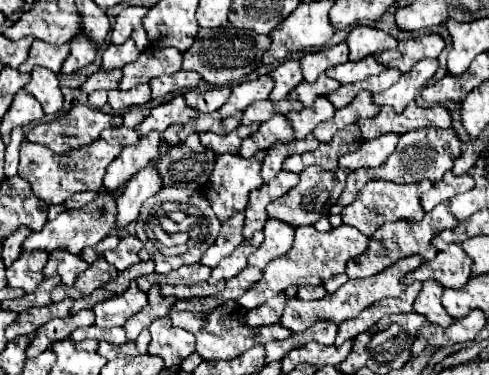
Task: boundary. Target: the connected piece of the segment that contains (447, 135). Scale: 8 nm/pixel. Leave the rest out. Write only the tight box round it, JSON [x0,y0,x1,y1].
[330,127,462,215]

